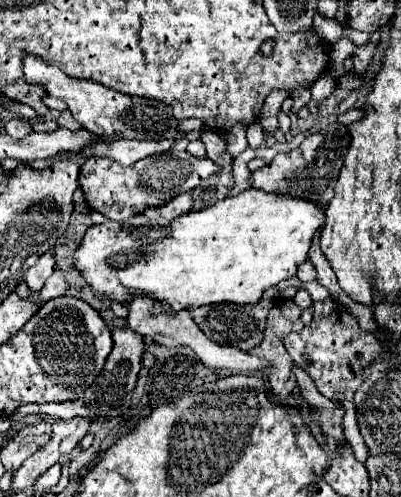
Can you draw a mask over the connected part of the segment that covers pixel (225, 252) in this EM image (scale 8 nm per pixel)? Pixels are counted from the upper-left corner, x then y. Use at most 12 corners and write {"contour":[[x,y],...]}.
{"contour":[[250,187],[86,231],[94,293],[174,311],[292,279],[324,207]]}

